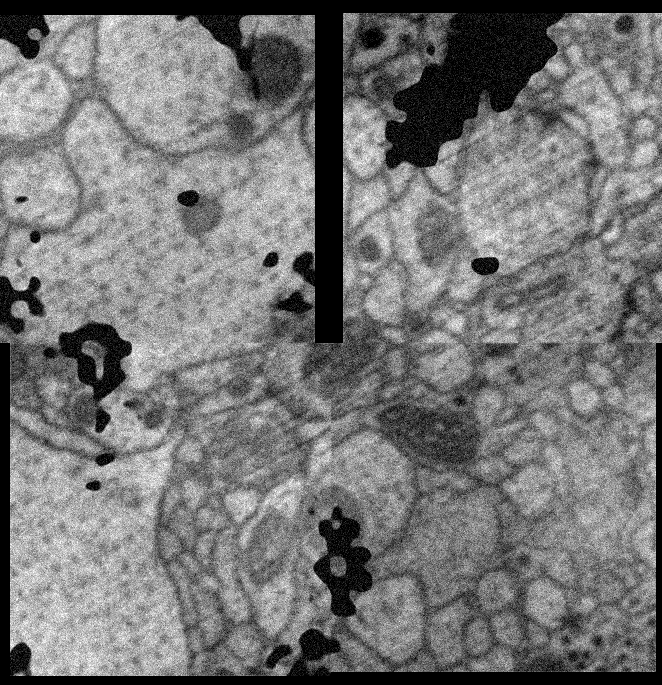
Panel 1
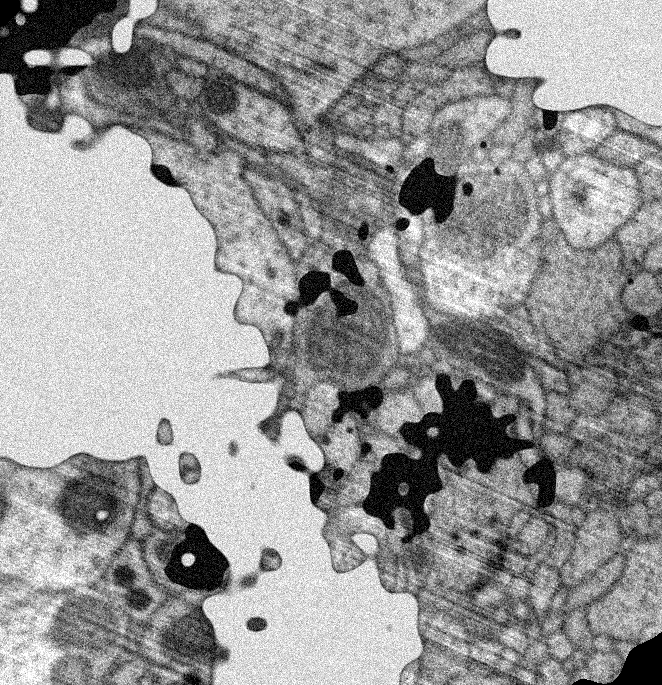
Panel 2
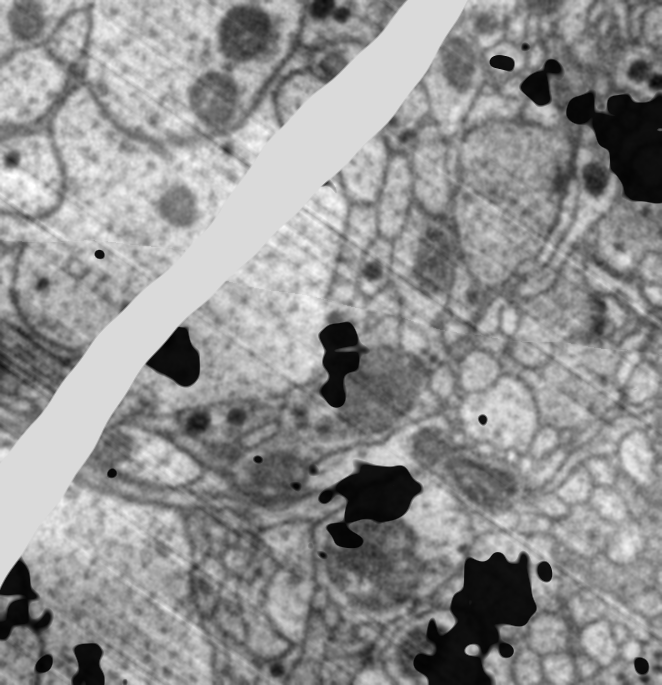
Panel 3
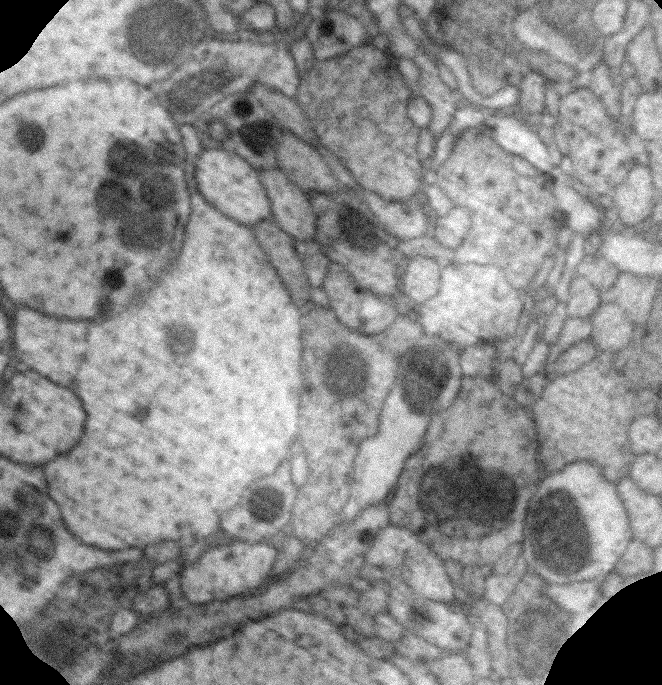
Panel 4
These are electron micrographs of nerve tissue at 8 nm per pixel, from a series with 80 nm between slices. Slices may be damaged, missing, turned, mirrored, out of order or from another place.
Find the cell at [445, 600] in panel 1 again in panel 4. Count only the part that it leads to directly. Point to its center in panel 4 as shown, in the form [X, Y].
[586, 414]

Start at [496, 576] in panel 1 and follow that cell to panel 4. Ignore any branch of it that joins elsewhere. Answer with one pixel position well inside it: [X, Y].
[647, 434]

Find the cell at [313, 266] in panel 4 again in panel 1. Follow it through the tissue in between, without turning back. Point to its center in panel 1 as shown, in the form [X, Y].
[373, 245]

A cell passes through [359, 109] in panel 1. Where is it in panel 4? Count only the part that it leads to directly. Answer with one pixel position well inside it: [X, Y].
[231, 184]

